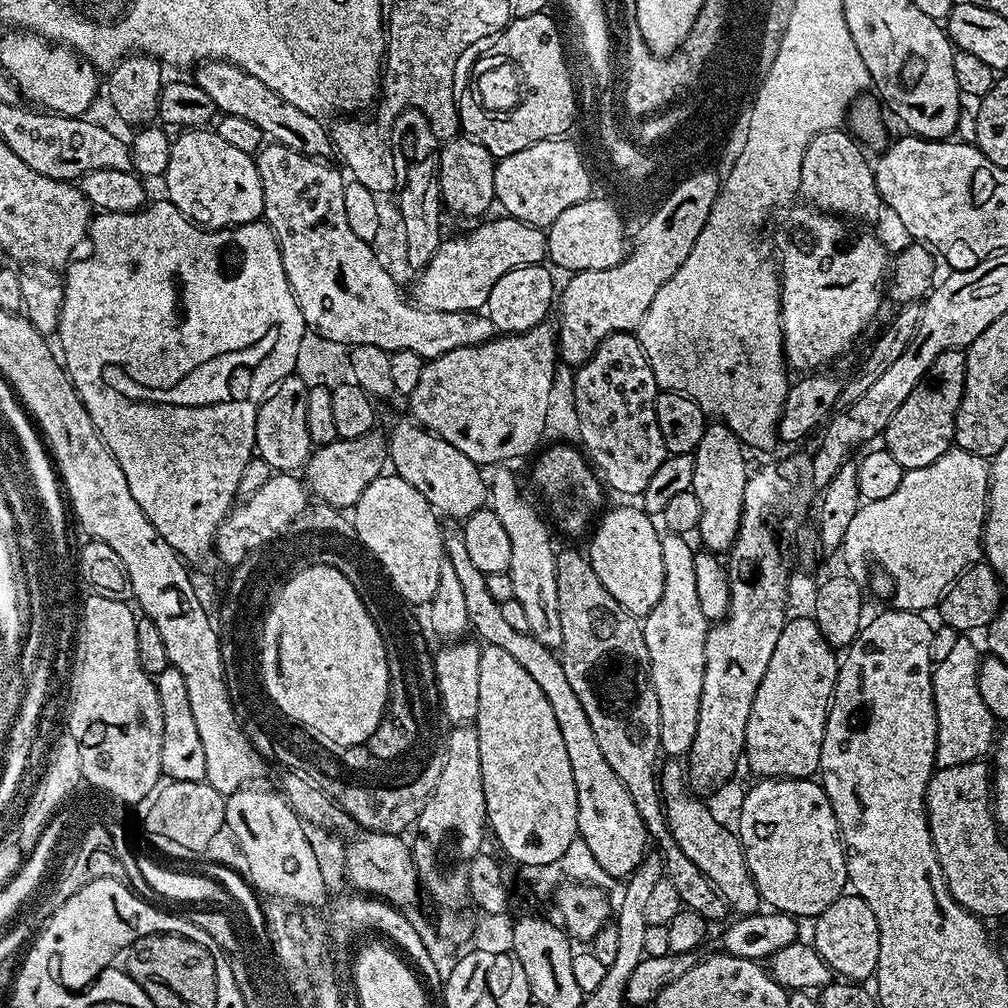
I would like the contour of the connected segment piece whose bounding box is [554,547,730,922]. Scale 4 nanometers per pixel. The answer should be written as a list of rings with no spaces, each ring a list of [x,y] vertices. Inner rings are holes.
[[[561,547],[556,554],[554,574],[558,578],[558,619],[562,622],[562,642],[558,655],[566,670],[566,679],[570,681],[574,694],[578,694],[582,710],[586,710],[590,730],[594,730],[594,738],[598,741],[598,750],[602,750],[602,758],[606,758],[610,770],[618,774],[618,782],[626,786],[626,794],[634,798],[634,806],[638,806],[638,814],[648,832],[649,841],[654,848],[656,844],[655,851],[662,861],[663,875],[674,882],[674,890],[678,890],[681,905],[689,912],[697,912],[702,919],[709,922],[724,919],[727,921],[730,909],[726,898],[722,898],[716,887],[708,881],[706,874],[702,874],[702,870],[698,870],[698,866],[694,866],[694,862],[690,862],[690,858],[682,854],[682,846],[674,842],[674,834],[668,828],[668,819],[664,817],[662,793],[658,787],[658,764],[656,768],[656,756],[661,755],[658,698],[652,685],[650,654],[646,650],[641,621],[631,612],[627,612],[618,602],[618,598],[614,598],[610,590],[606,590],[606,586],[602,586],[598,574],[594,574],[594,566],[581,549],[579,552],[576,548]]]

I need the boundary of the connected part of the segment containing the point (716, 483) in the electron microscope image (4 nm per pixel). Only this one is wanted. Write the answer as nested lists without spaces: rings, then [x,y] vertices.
[[[712,422],[705,427],[702,442],[698,442],[692,457],[694,478],[691,491],[702,506],[698,537],[705,549],[724,554],[731,549],[739,528],[746,520],[746,497],[750,467],[744,461],[745,445],[724,424]]]

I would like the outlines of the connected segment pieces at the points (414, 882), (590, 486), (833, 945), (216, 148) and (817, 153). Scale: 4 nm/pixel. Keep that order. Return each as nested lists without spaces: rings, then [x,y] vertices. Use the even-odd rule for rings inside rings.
[[[359,827],[353,831],[343,841],[347,883],[352,883],[357,893],[377,897],[401,910],[411,909],[411,904],[422,896],[411,847],[399,835],[371,832]]]
[[[556,444],[553,448],[546,448],[535,457],[537,460],[532,468],[532,480],[536,483],[541,498],[544,499],[543,507],[546,512],[546,507],[548,507],[547,515],[554,521],[555,531],[557,533],[560,531],[564,536],[580,536],[587,524],[592,526],[597,523],[605,507],[605,485],[597,469],[579,447],[576,449],[568,444]],[[554,519],[556,519],[556,524]]]
[[[845,894],[839,896],[822,914],[815,917],[812,928],[810,942],[822,954],[822,958],[833,970],[837,977],[843,978],[848,982],[868,982],[876,975],[878,966],[878,918],[874,918],[874,910],[866,906],[866,902],[860,896],[855,894]]]
[[[184,130],[171,141],[170,162],[166,166],[162,183],[166,198],[183,216],[205,230],[235,228],[237,224],[254,224],[263,217],[262,178],[258,178],[256,161],[251,155],[230,146],[215,130]]]
[[[832,128],[829,132],[819,132],[806,146],[806,154],[802,154],[802,178],[800,179],[799,195],[805,196],[809,205],[815,206],[819,211],[835,213],[841,218],[852,220],[868,220],[876,218],[882,207],[880,191],[876,185],[876,174],[873,165],[868,164],[864,157],[865,149],[855,136],[840,128]]]

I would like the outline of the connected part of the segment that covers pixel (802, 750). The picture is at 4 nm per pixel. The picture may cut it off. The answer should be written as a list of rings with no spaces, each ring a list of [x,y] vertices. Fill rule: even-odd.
[[[805,616],[789,619],[782,634],[778,634],[778,646],[774,646],[770,666],[766,666],[766,674],[762,674],[758,694],[754,694],[750,722],[746,722],[744,747],[747,759],[752,759],[760,768],[769,768],[772,771],[769,773],[780,778],[812,778],[817,775],[828,709],[832,703],[832,692],[836,689],[836,675],[840,672],[837,649],[826,642],[815,619]]]

